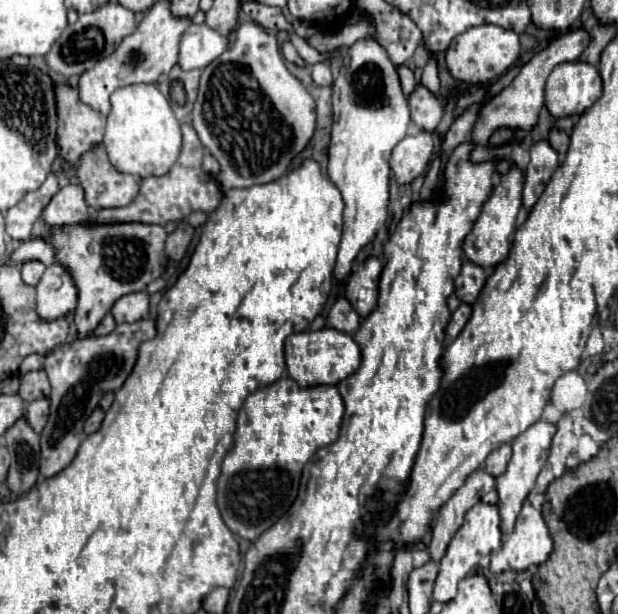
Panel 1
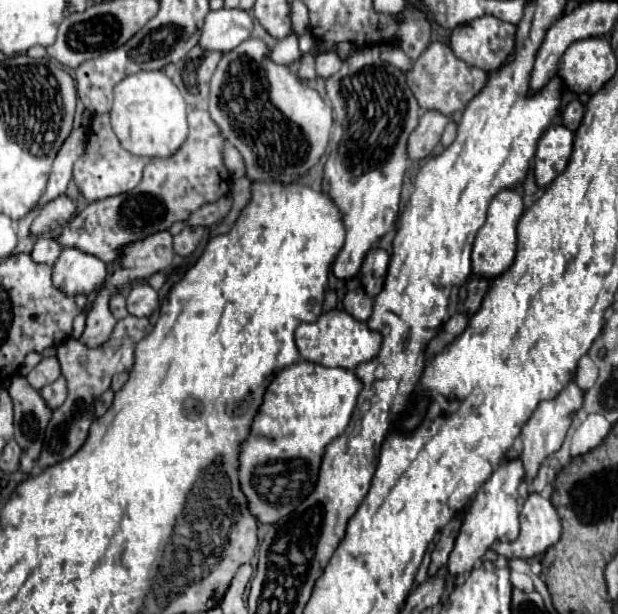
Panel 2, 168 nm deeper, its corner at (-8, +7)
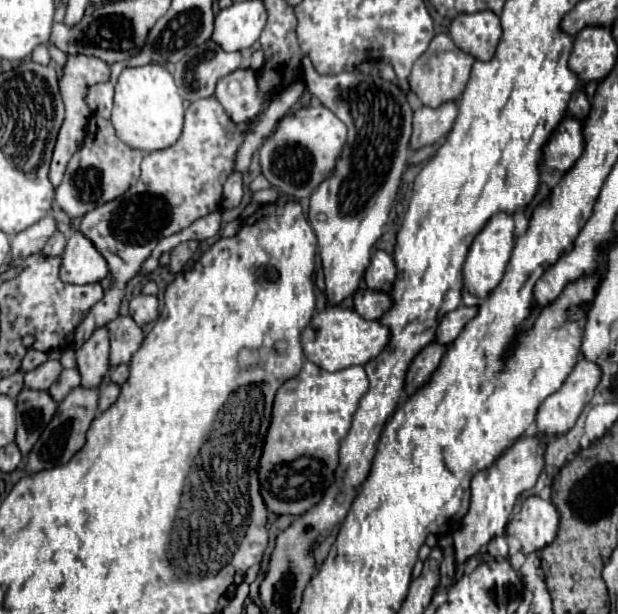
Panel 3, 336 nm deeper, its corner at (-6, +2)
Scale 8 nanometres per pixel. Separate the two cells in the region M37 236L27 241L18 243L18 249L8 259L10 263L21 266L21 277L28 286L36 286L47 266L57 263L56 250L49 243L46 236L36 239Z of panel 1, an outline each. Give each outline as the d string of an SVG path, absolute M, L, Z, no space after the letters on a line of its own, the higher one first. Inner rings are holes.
M34 236L27 241L18 243L16 245L18 249L12 253L12 257L8 261L17 265L28 261L41 261L47 266L57 263L56 250L46 236L43 236L42 239L36 238L37 236Z
M28 261L20 266L22 280L28 286L36 286L47 269L47 265L44 265L41 261Z

